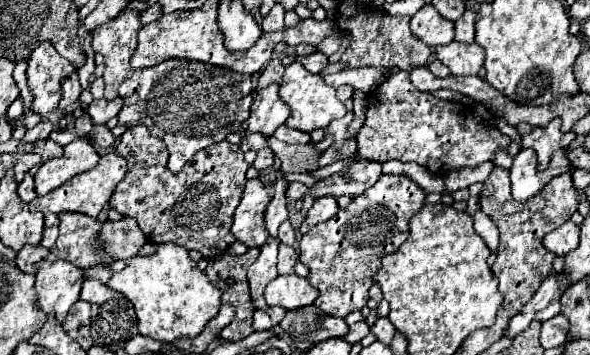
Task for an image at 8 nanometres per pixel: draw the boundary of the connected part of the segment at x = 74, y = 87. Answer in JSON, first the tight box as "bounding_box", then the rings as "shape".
{"bounding_box":[59,72,81,110],"shape":[[[73,72],[67,80],[63,80],[63,84],[61,84],[61,92],[63,92],[63,98],[61,98],[61,102],[59,102],[59,110],[65,110],[69,104],[73,104],[77,98],[79,98],[79,94],[81,94],[81,84],[79,84],[79,76],[77,76],[77,72]]]}

